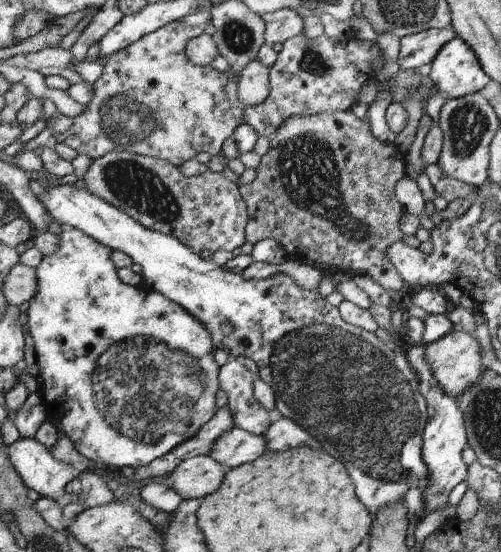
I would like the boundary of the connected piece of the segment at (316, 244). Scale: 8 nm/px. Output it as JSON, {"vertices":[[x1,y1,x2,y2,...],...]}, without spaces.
{"vertices":[[352,111,339,112,328,114,320,112,317,114,302,114,288,118,279,129,270,137,267,152,261,157,260,165,255,169,256,178,250,185,243,185,240,188,240,193,247,207,249,219,246,225,246,239,253,244,263,239,273,239,277,241,284,249,287,261,280,264,265,264,262,262,252,262,246,269,241,271,242,277,245,280,263,280,272,275,283,273,292,279,294,283,302,290,309,290,318,293,321,290,321,282,325,272,317,267,309,265,309,261,316,259,315,263,321,265,328,270,341,270,342,272,356,271,362,275,369,275,380,287,383,287,387,292,400,291,403,285,403,280,393,264,388,259,386,251,388,247,396,241,402,239,402,231,400,231,400,219,402,219,402,204,398,203,398,198,395,194,396,182,404,175,404,152,398,149,396,144,379,142,371,132,369,119,367,115,362,121,356,117]]}

